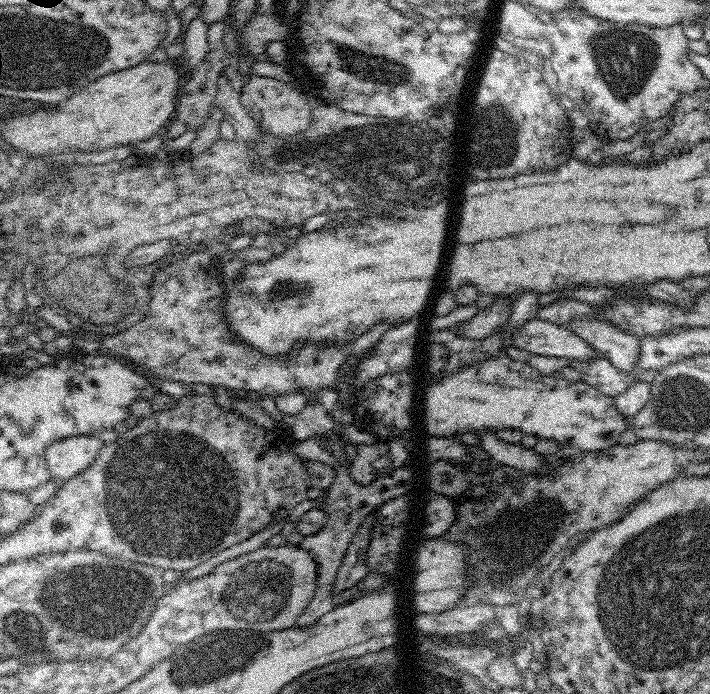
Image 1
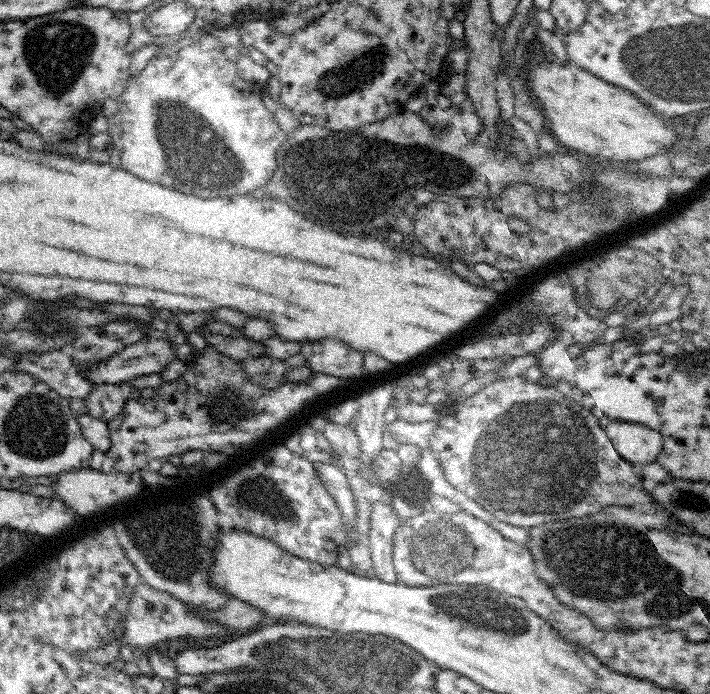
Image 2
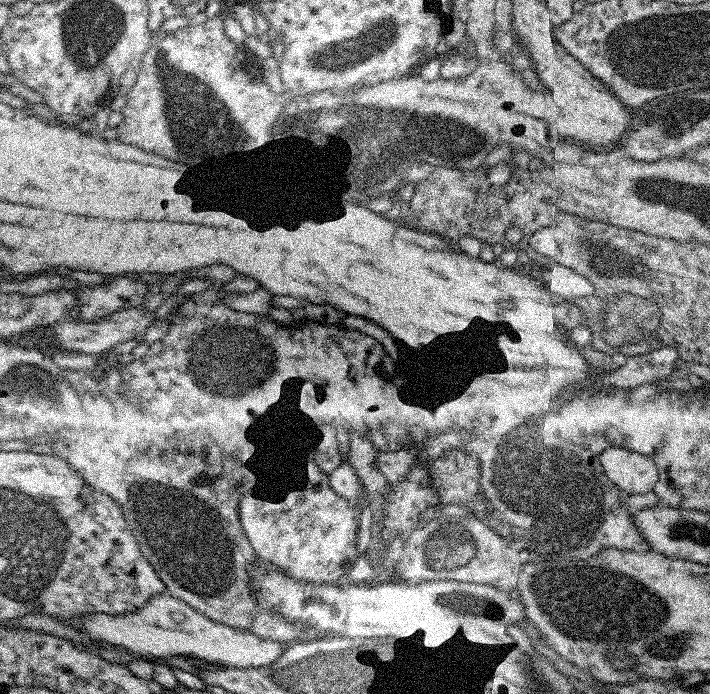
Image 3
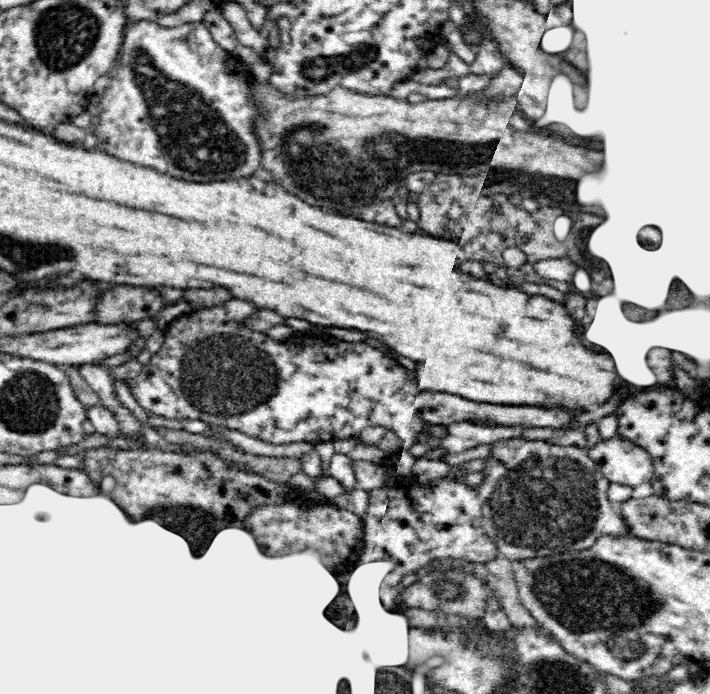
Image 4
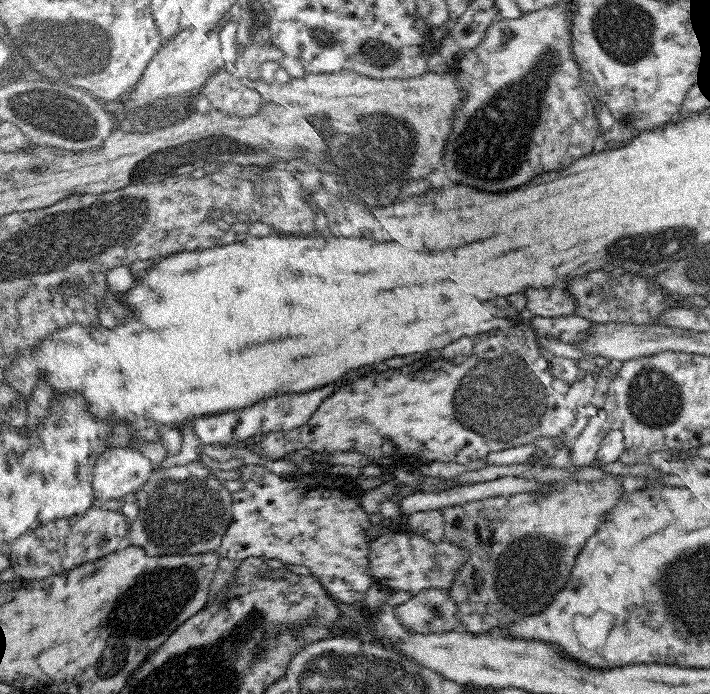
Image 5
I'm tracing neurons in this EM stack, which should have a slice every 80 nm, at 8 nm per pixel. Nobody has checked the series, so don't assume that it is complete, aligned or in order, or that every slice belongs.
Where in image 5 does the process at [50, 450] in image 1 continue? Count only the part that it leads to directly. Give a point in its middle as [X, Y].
[118, 474]

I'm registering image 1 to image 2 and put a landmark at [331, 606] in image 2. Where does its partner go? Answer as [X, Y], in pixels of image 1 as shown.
[386, 621]

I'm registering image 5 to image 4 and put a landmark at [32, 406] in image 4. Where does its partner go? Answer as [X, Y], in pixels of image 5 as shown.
[649, 401]

